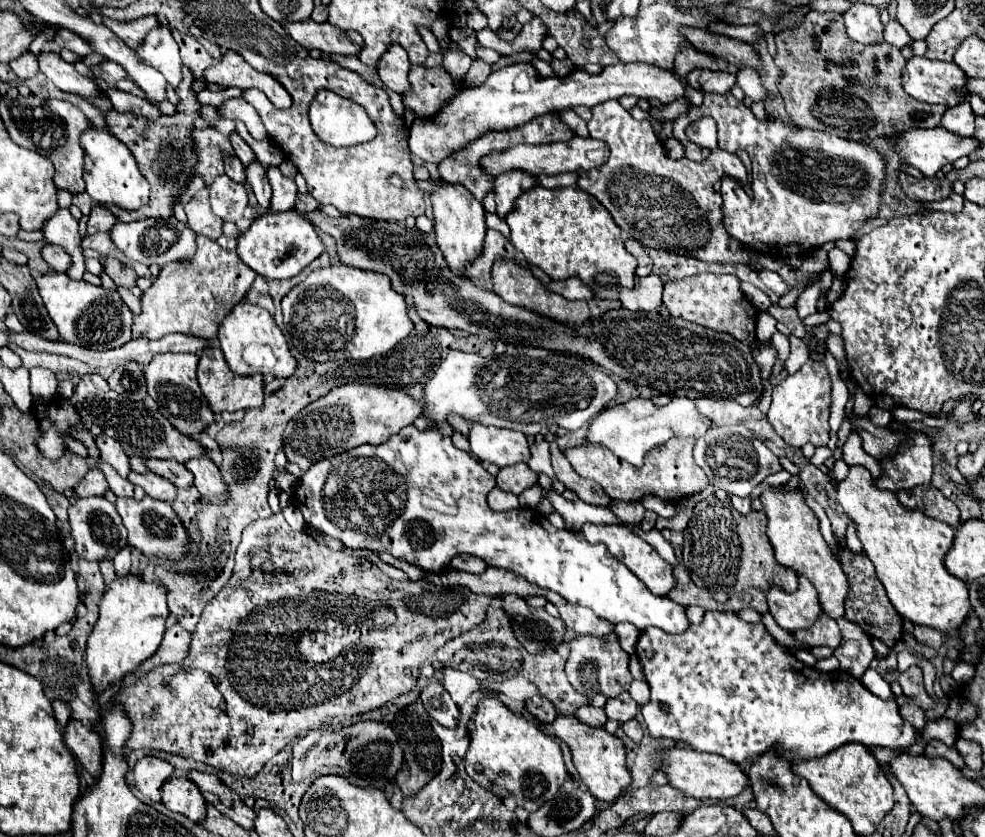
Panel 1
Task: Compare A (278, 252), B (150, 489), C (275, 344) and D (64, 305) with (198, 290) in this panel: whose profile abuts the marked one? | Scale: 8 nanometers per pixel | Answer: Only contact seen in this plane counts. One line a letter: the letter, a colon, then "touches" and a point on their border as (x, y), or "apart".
A: touches (245, 264)
B: apart
C: touches (223, 318)
D: touches (131, 326)

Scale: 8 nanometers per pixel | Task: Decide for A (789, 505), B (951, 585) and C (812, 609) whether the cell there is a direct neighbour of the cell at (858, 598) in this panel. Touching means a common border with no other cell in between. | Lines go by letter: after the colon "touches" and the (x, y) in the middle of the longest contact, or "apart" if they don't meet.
A: touches (849, 586)
B: touches (882, 584)
C: apart

